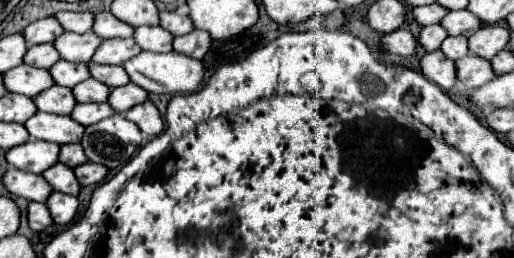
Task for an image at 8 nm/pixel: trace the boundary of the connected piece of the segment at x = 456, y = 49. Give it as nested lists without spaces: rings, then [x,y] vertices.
[[[447,36],[443,40],[443,44],[441,44],[441,50],[451,60],[463,58],[463,56],[469,54],[469,50],[467,50],[467,38],[465,36]]]

